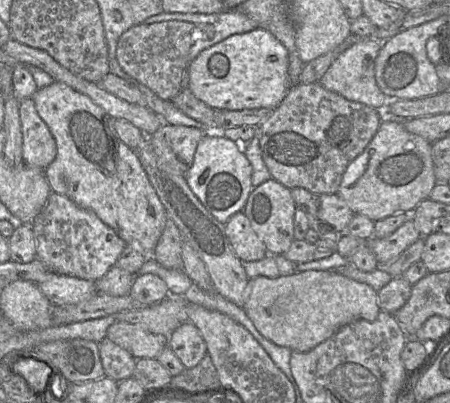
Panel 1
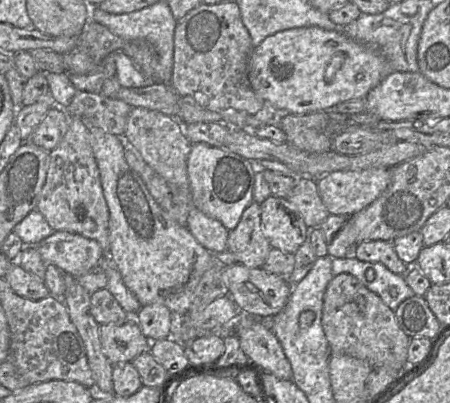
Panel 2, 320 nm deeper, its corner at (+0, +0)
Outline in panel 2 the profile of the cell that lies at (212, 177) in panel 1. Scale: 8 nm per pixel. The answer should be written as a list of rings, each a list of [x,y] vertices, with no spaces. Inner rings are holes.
[[[206,143],[192,145],[188,157],[188,176],[196,207],[220,221],[229,231],[239,223],[244,210],[254,201],[255,166],[252,161],[225,148]]]

